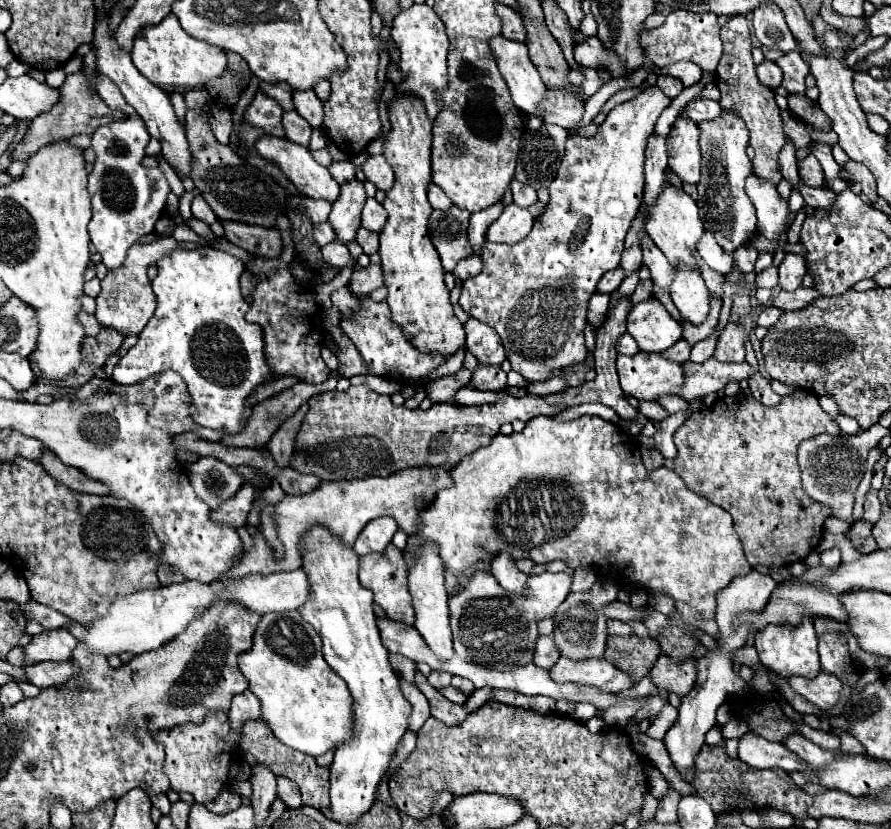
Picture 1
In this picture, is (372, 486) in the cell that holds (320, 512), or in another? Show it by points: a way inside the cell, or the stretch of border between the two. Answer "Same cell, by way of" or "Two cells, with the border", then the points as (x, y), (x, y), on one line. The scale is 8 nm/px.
Same cell, by way of (347, 501)

